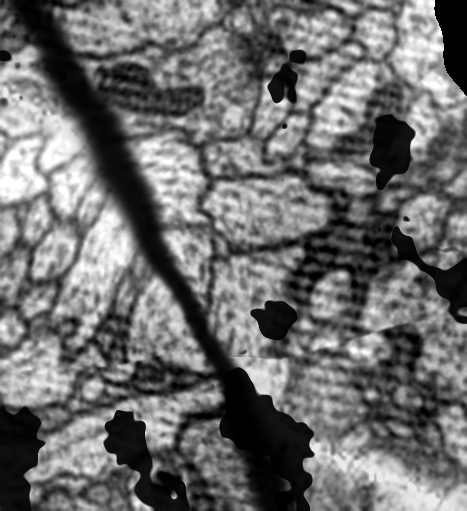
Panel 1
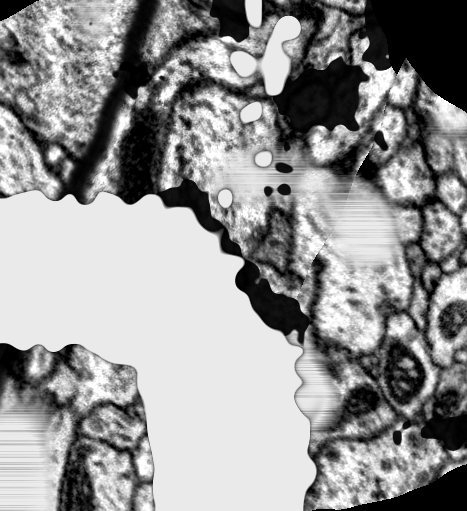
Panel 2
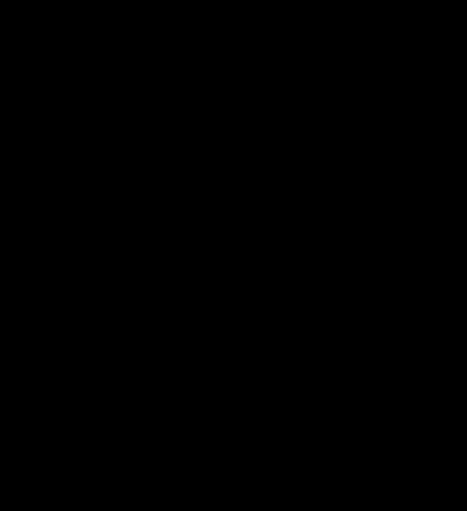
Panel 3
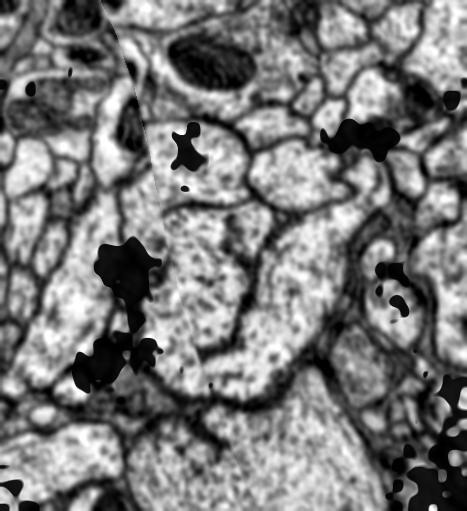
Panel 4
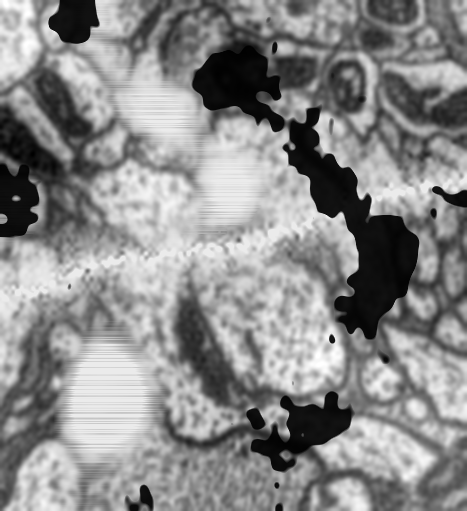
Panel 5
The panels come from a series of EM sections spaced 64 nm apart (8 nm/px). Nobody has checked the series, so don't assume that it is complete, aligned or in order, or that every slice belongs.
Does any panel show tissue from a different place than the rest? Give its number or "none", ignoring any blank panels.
none

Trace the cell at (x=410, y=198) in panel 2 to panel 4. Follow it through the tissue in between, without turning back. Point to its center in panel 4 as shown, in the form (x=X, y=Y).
(x=24, y=291)

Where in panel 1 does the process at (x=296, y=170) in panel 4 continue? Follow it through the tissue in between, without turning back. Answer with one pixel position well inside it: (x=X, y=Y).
(x=252, y=212)

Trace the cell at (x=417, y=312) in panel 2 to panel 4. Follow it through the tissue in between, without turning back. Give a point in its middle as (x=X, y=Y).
(x=83, y=191)

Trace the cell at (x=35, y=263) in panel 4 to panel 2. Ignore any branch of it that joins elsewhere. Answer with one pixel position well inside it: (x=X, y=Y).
(x=408, y=219)

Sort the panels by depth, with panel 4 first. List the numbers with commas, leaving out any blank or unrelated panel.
4, 1, 5, 2

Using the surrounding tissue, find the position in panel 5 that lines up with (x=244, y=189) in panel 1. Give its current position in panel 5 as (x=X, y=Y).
(x=171, y=181)

